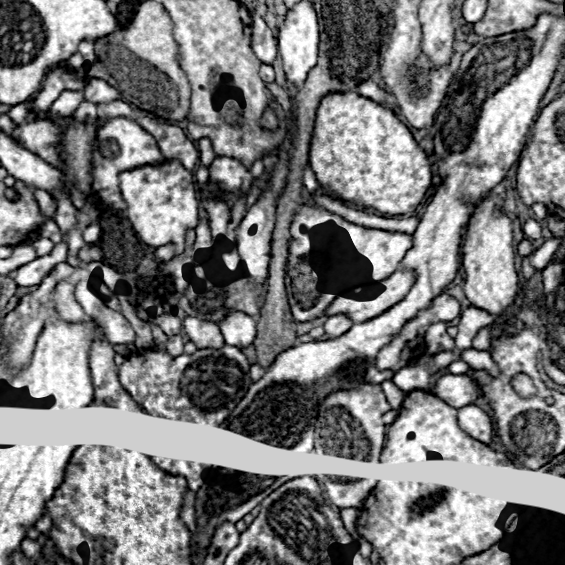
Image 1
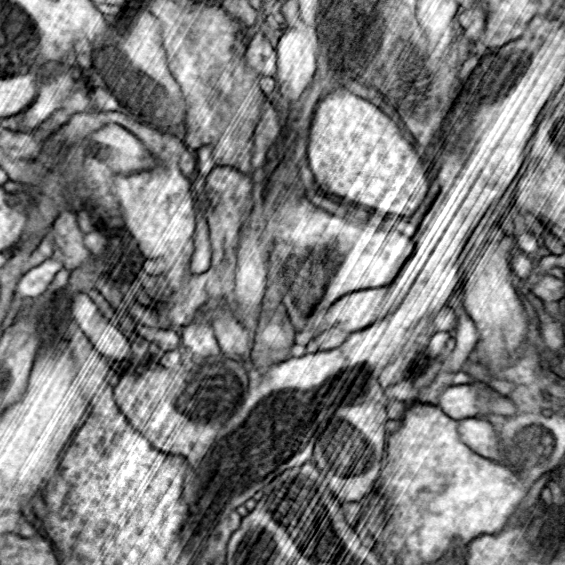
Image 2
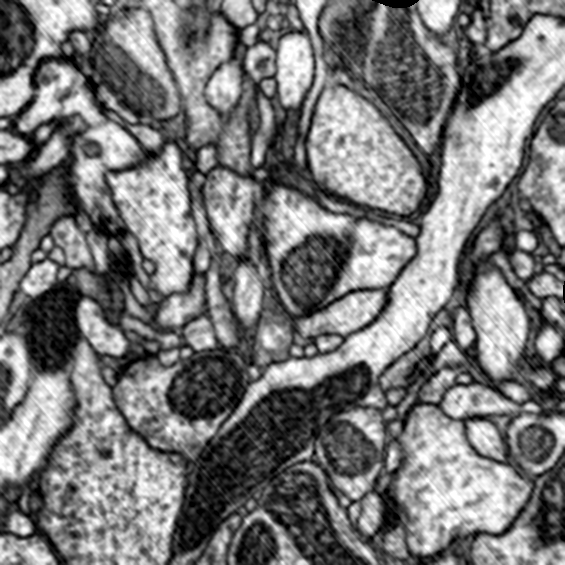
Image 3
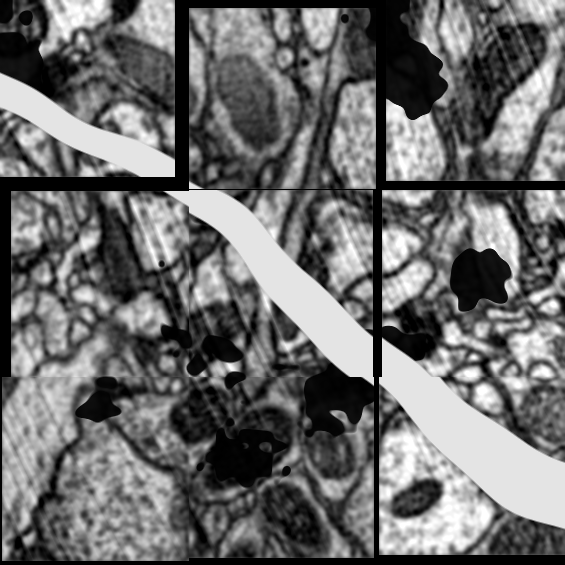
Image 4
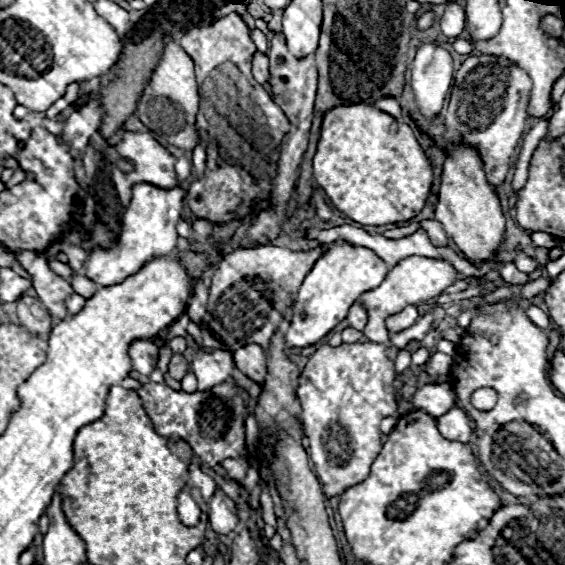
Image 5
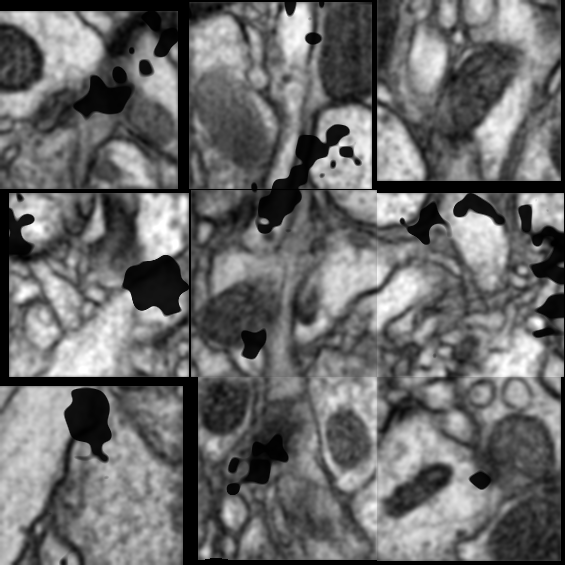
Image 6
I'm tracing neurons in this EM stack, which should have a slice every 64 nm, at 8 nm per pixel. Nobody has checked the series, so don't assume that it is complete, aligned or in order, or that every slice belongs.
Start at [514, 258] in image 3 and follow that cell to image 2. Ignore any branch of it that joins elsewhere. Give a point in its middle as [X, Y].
[522, 266]

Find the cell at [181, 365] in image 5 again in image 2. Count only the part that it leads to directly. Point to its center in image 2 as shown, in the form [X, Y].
[171, 361]

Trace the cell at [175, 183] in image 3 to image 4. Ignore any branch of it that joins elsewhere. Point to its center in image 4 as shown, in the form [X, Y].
[162, 224]

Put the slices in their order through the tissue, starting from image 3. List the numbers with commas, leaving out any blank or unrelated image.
3, 2, 1, 4, 6, 5

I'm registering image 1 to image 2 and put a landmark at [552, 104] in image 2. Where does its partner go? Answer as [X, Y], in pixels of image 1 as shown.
[554, 91]

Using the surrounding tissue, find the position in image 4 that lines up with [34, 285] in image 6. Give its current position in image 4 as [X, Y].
[24, 301]

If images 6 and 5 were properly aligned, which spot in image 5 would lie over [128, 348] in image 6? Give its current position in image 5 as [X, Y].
[120, 344]

